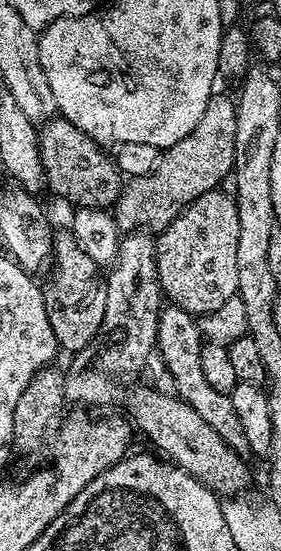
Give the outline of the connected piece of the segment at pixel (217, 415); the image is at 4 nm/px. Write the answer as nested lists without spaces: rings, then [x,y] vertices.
[[[167,304],[160,310],[158,316],[157,329],[157,352],[160,353],[165,367],[168,369],[175,385],[173,390],[185,403],[204,417],[204,421],[220,433],[220,437],[229,443],[230,447],[242,458],[249,458],[252,453],[251,446],[248,445],[248,437],[241,428],[240,419],[236,416],[236,411],[232,407],[229,394],[222,394],[214,391],[209,385],[204,373],[202,373],[201,351],[204,339],[198,329],[197,320],[186,311],[174,304]]]

